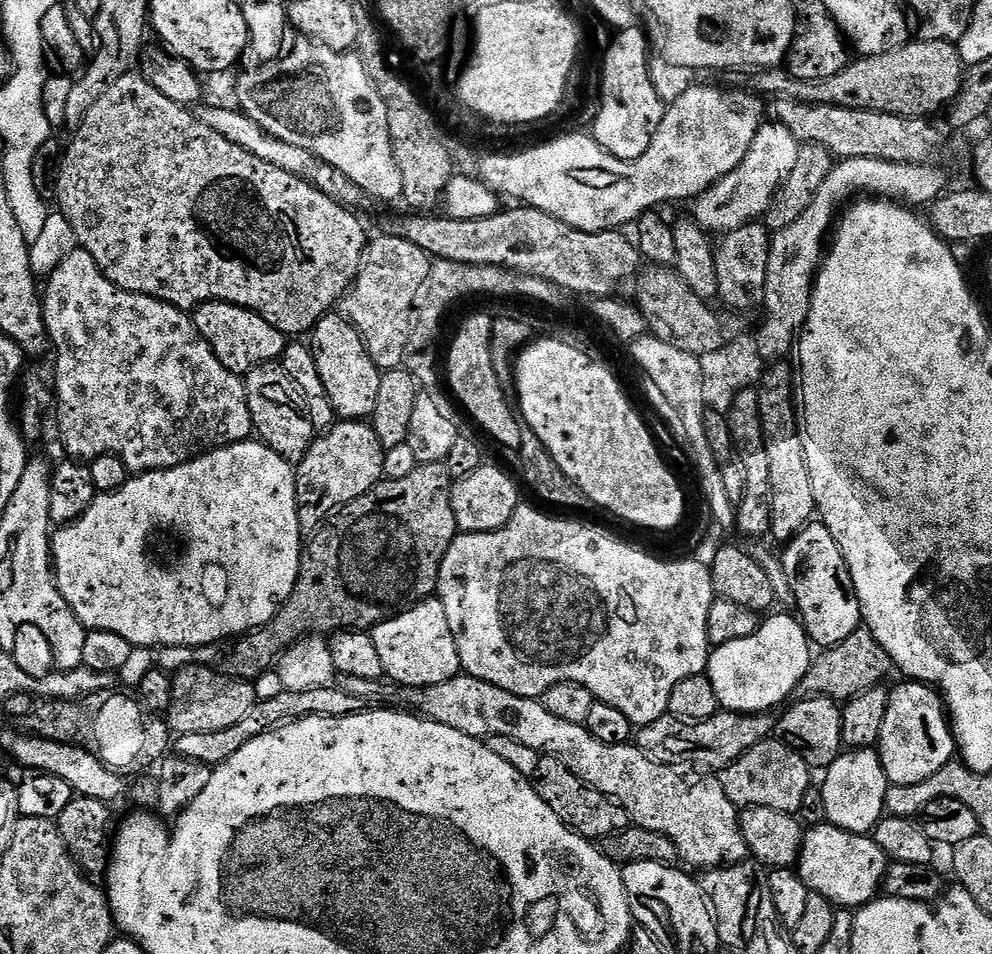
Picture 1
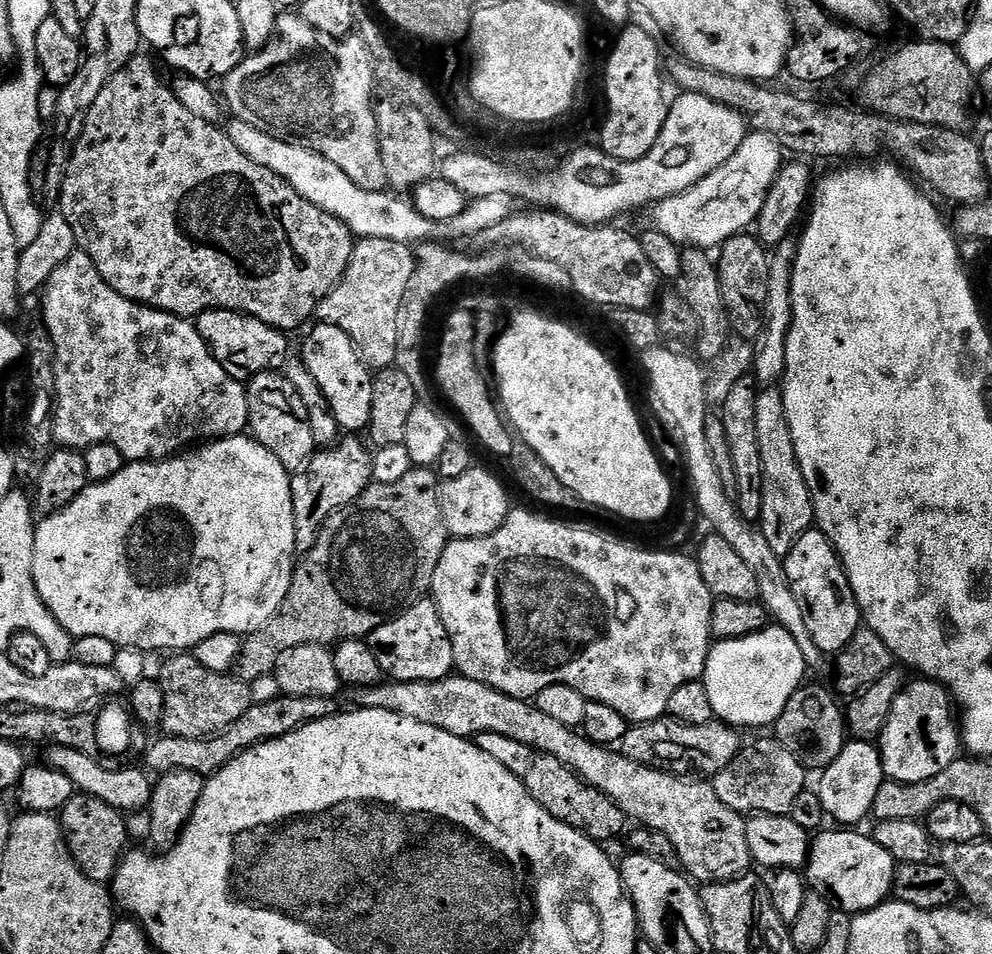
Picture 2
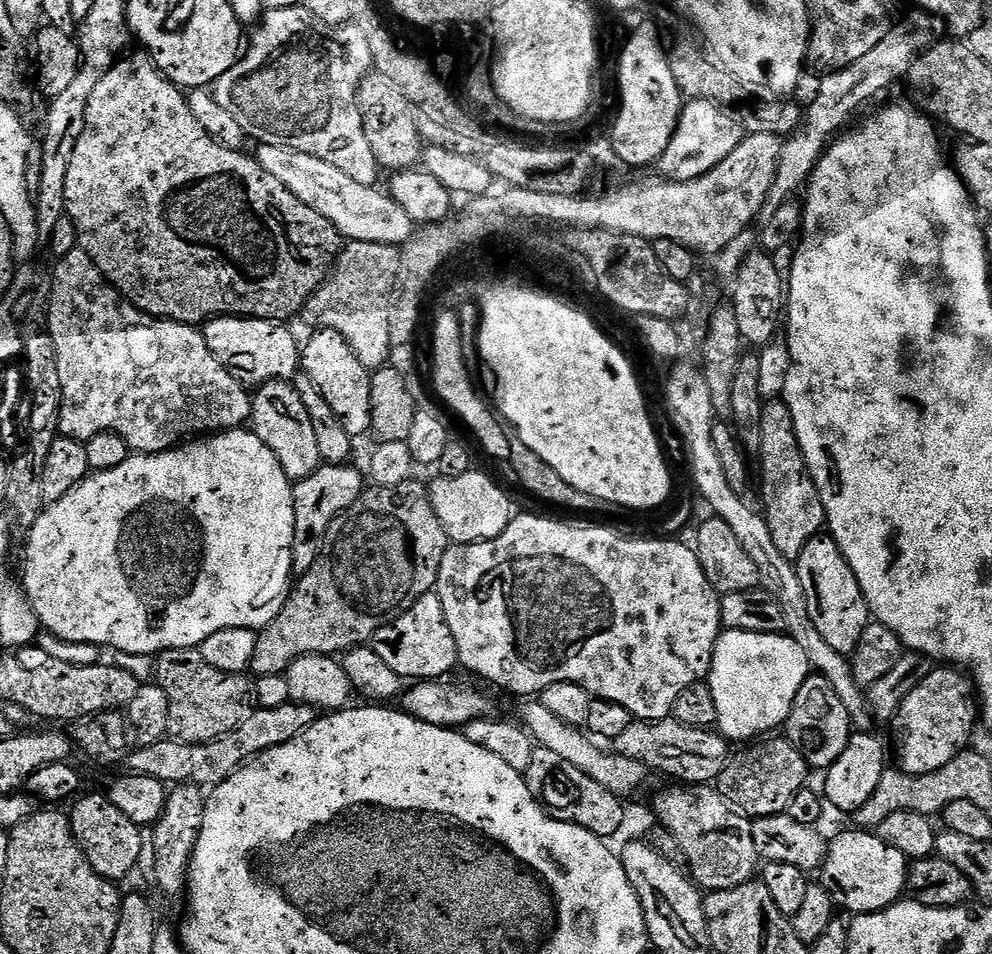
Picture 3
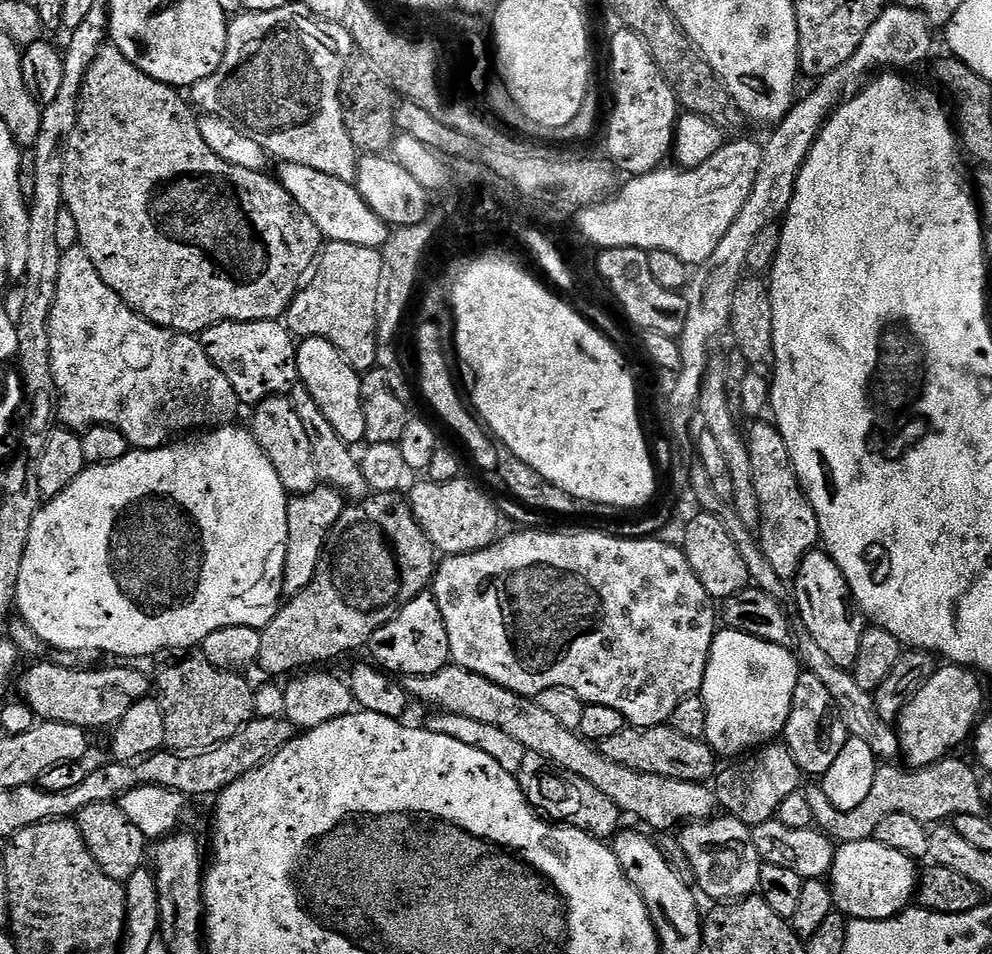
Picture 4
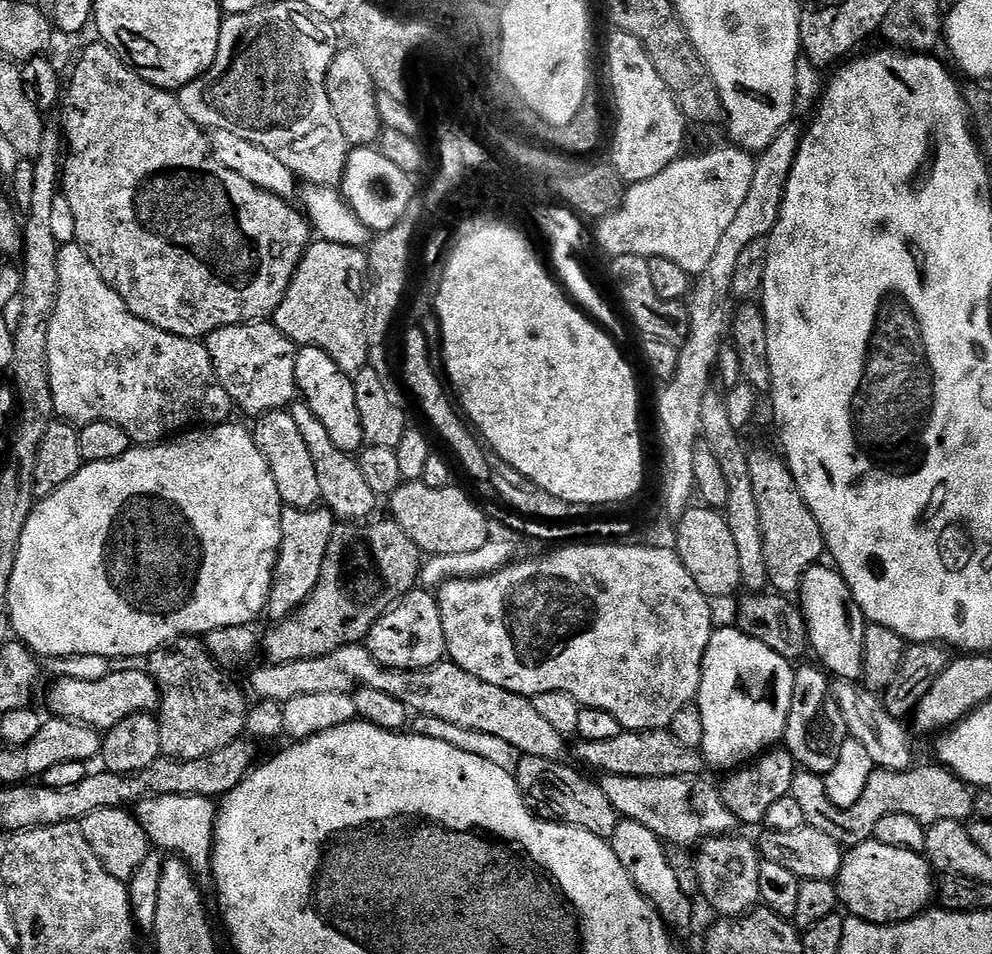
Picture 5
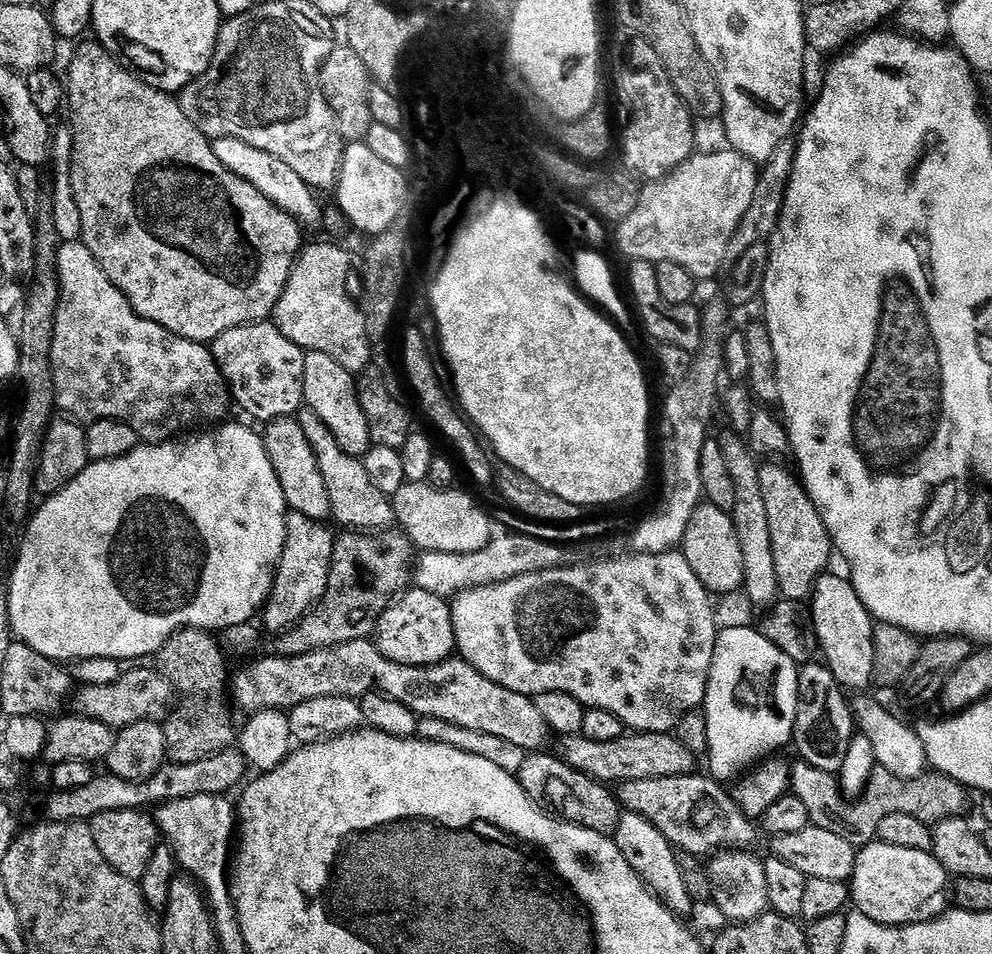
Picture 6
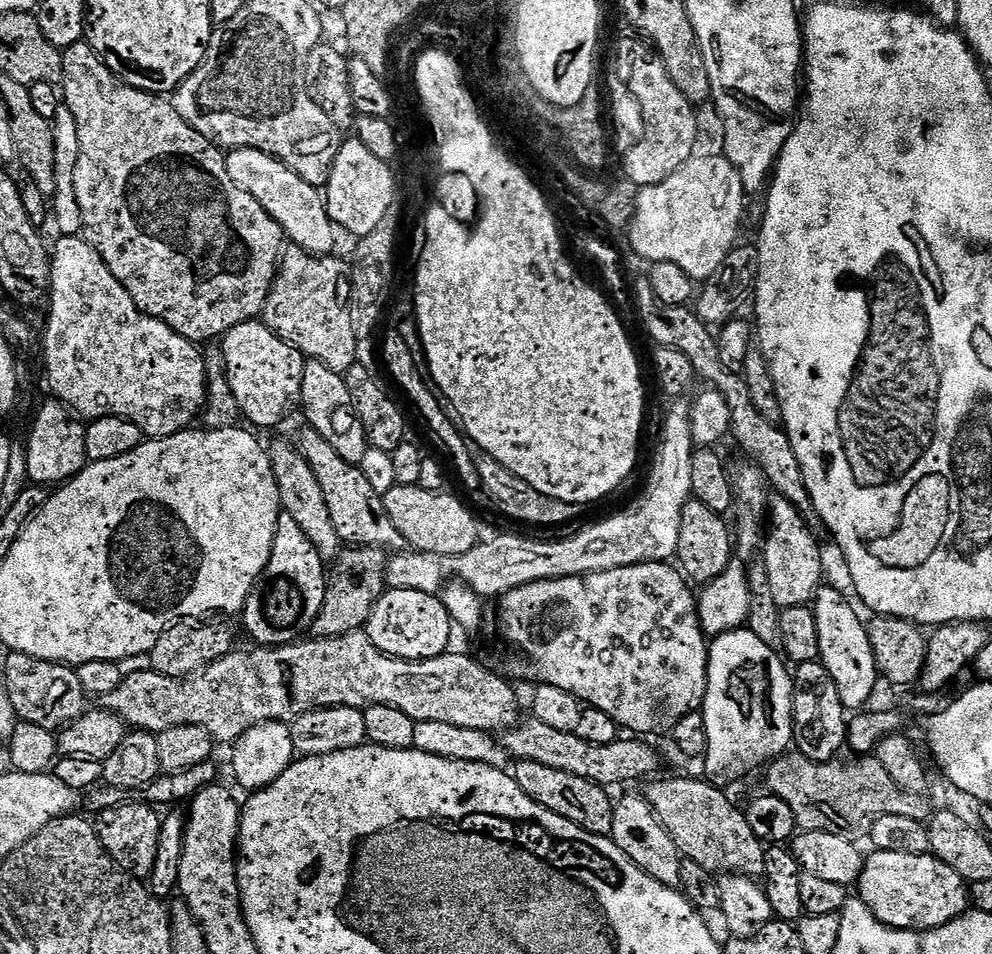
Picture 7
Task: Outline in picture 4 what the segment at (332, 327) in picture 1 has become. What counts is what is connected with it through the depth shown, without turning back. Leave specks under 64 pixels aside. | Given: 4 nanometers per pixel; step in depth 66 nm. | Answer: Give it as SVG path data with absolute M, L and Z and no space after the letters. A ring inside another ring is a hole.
M303 337L296 345L296 374L299 383L314 398L314 402L326 414L330 426L338 438L342 438L350 446L363 445L366 434L366 414L362 410L361 373L355 372L350 362L334 346L334 342L326 342L326 338Z

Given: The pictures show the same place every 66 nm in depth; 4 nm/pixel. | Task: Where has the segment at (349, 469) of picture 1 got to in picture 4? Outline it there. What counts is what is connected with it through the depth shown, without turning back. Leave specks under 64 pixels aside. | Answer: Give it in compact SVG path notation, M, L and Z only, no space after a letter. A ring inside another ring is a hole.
M317 486L304 496L292 496L288 502L288 545L286 546L286 566L284 567L285 597L291 598L306 590L314 582L318 562L324 557L324 546L332 527L344 513L346 500L331 486Z

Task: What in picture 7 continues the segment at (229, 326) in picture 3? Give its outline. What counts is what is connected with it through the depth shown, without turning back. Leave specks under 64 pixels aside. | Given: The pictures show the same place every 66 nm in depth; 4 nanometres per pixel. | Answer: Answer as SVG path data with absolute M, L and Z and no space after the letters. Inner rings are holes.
M259 319L247 320L222 337L224 365L230 390L240 407L241 417L253 429L276 428L292 411L297 411L302 394L305 356L271 332Z

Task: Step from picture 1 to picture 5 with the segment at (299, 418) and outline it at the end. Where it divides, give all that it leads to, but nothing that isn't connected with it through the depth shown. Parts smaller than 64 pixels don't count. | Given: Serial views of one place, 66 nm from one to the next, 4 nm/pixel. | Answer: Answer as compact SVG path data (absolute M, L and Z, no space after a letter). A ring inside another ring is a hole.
M291 411L268 412L259 417L255 424L256 445L270 466L270 474L274 474L281 504L289 508L317 507L321 503L318 470L314 466L314 458L310 458L306 438L302 438L302 430L298 430L298 422L294 422Z

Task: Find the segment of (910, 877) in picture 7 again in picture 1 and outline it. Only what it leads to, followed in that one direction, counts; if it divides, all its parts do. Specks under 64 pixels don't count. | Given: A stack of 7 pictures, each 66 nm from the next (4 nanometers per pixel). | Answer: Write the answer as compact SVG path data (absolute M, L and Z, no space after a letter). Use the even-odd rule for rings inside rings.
M825 822L805 831L798 871L809 892L822 894L837 909L859 910L877 899L889 863L871 835L856 835Z

